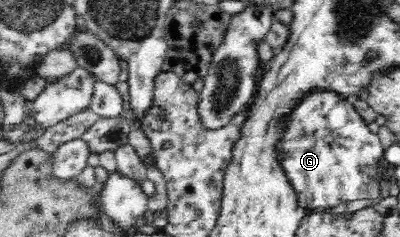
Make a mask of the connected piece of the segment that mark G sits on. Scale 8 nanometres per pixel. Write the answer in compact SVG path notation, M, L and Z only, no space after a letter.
M311 88L289 110L288 123L281 140L277 140L277 160L281 170L293 187L294 198L299 207L307 211L333 208L351 200L373 200L383 194L378 178L382 169L379 160L384 155L384 143L373 134L365 120L355 111L353 100L347 99L336 89Z

